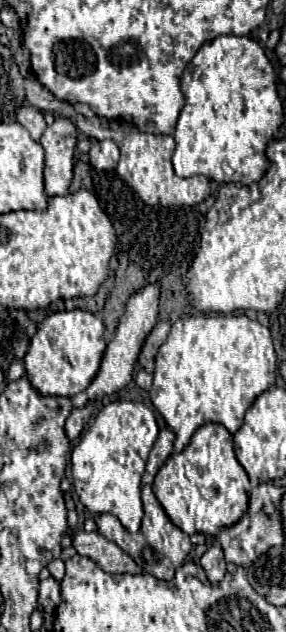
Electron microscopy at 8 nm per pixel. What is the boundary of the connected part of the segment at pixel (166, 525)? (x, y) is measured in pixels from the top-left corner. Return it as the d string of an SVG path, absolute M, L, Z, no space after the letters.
M142 486L142 504L144 504L144 520L142 520L142 528L140 532L130 533L116 516L112 514L102 514L96 518L96 524L98 524L98 532L104 534L108 540L116 542L126 554L130 554L140 566L144 572L156 576L156 578L162 578L162 580L172 580L174 578L174 570L178 566L182 566L184 558L190 554L192 550L192 542L190 542L190 536L186 532L182 532L178 526L172 524L172 520L166 516L164 508L160 506L160 502L156 500L154 492L150 486Z

